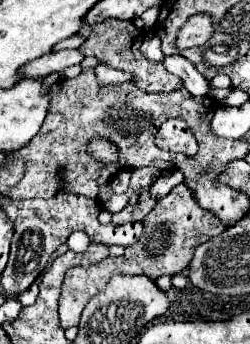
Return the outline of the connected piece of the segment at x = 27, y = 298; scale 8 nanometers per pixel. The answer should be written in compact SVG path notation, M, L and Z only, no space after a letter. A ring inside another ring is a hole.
M38 278L31 285L31 289L29 289L29 291L25 291L25 293L21 293L21 295L17 297L17 299L21 301L21 305L25 305L25 307L27 307L27 305L32 305L33 303L35 303L40 291L40 288L39 288L40 282L41 282L41 278Z

